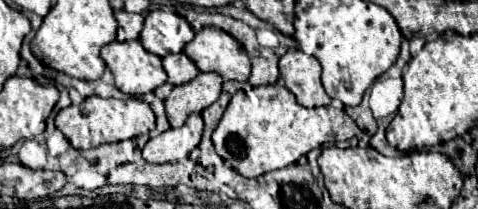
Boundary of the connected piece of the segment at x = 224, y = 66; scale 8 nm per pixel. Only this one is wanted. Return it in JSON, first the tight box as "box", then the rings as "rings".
{"box":[184,28,250,82],"rings":[[[202,28],[196,38],[186,44],[184,54],[200,72],[216,72],[224,80],[248,82],[250,58],[242,44],[238,44],[238,40],[234,40],[228,32]]]}

